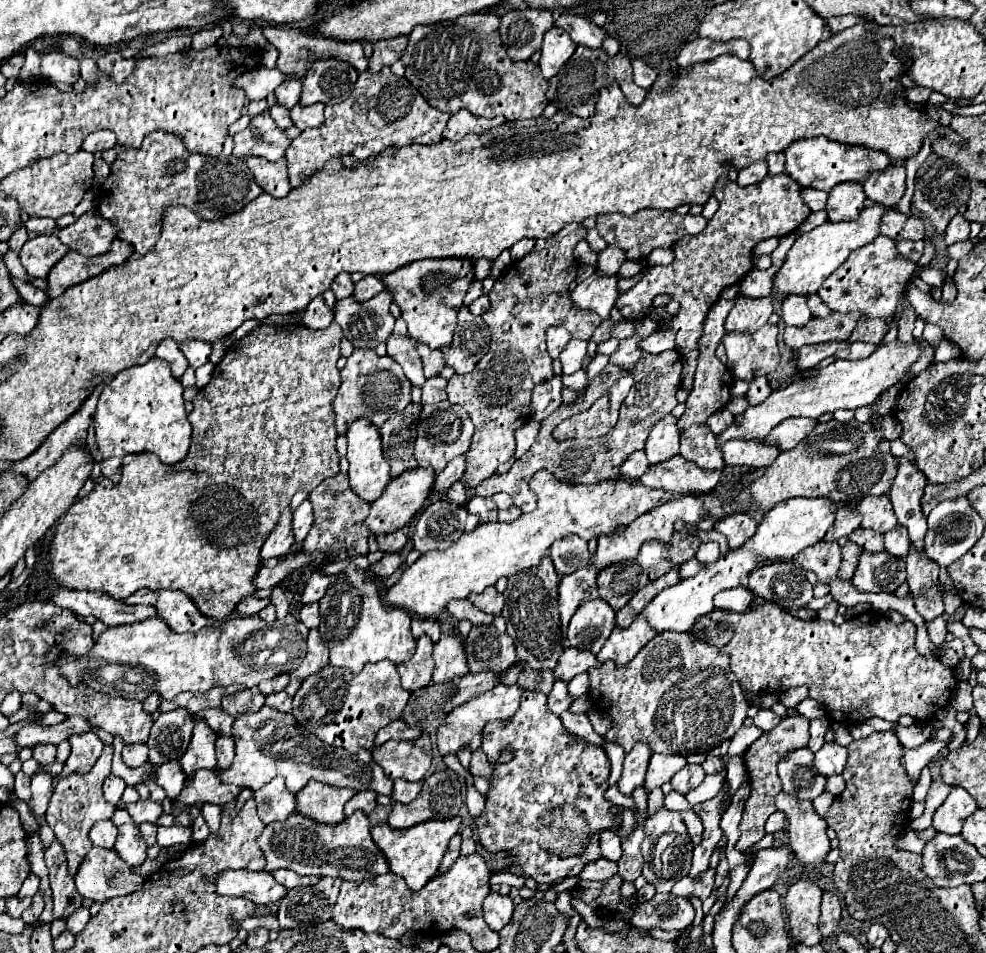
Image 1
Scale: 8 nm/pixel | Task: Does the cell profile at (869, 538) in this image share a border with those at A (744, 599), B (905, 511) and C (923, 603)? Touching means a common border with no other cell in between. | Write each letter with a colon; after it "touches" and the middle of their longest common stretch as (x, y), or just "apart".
A: apart
B: apart
C: apart

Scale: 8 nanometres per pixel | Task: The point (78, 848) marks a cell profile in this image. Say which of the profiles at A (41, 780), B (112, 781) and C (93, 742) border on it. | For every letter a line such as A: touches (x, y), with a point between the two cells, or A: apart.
A: touches (49, 800)
B: touches (102, 792)
C: touches (81, 773)

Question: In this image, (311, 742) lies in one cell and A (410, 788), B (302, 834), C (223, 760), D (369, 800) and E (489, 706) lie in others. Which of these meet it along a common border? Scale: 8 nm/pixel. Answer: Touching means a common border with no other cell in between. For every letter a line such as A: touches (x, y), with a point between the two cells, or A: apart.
A: touches (392, 788)
B: apart
C: touches (234, 757)
D: touches (369, 790)
E: apart

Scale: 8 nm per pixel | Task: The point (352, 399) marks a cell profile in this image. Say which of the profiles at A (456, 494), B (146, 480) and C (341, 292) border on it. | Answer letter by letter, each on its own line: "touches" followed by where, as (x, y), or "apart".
A: apart
B: touches (331, 404)
C: apart

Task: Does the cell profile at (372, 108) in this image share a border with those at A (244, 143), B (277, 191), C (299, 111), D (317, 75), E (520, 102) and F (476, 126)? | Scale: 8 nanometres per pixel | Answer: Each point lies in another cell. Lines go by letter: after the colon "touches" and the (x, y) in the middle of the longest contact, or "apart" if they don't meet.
A: touches (285, 149)
B: touches (287, 173)
C: touches (321, 125)
D: touches (349, 93)
E: touches (423, 96)
F: touches (445, 125)

